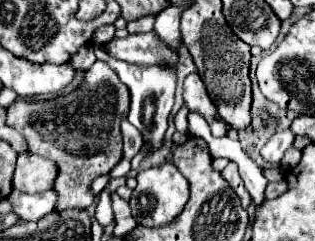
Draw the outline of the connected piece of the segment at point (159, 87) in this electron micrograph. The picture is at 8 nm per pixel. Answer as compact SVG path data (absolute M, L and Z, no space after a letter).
M95 45L95 57L99 61L105 61L111 69L119 75L119 79L129 87L131 93L131 109L127 119L141 131L143 135L143 157L149 157L151 153L155 153L159 147L163 147L163 137L167 131L167 119L173 107L173 93L175 93L175 71L171 67L137 67L137 65L129 65L125 61L107 57L105 45Z

